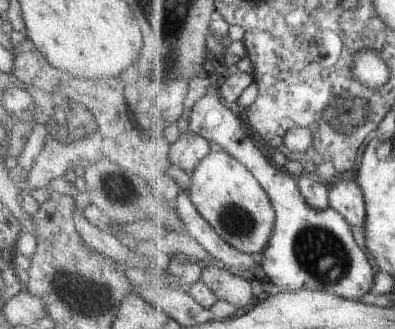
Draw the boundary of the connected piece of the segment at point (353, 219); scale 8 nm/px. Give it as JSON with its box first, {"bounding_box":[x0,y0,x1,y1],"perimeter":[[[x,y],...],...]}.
{"bounding_box":[329,179,367,228],"perimeter":[[[356,179],[338,181],[329,189],[329,201],[332,207],[349,220],[351,226],[365,228],[367,204]]]}

